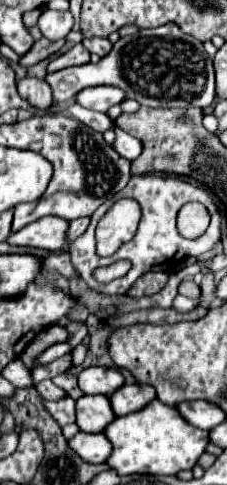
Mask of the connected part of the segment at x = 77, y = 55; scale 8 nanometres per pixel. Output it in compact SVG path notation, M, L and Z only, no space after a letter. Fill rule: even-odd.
M77 43L77 45L75 45L73 49L69 49L67 53L55 57L55 59L49 63L47 71L53 73L53 71L65 69L65 67L73 67L73 65L85 65L85 63L89 63L89 57L91 57L89 51L87 51L81 43Z

